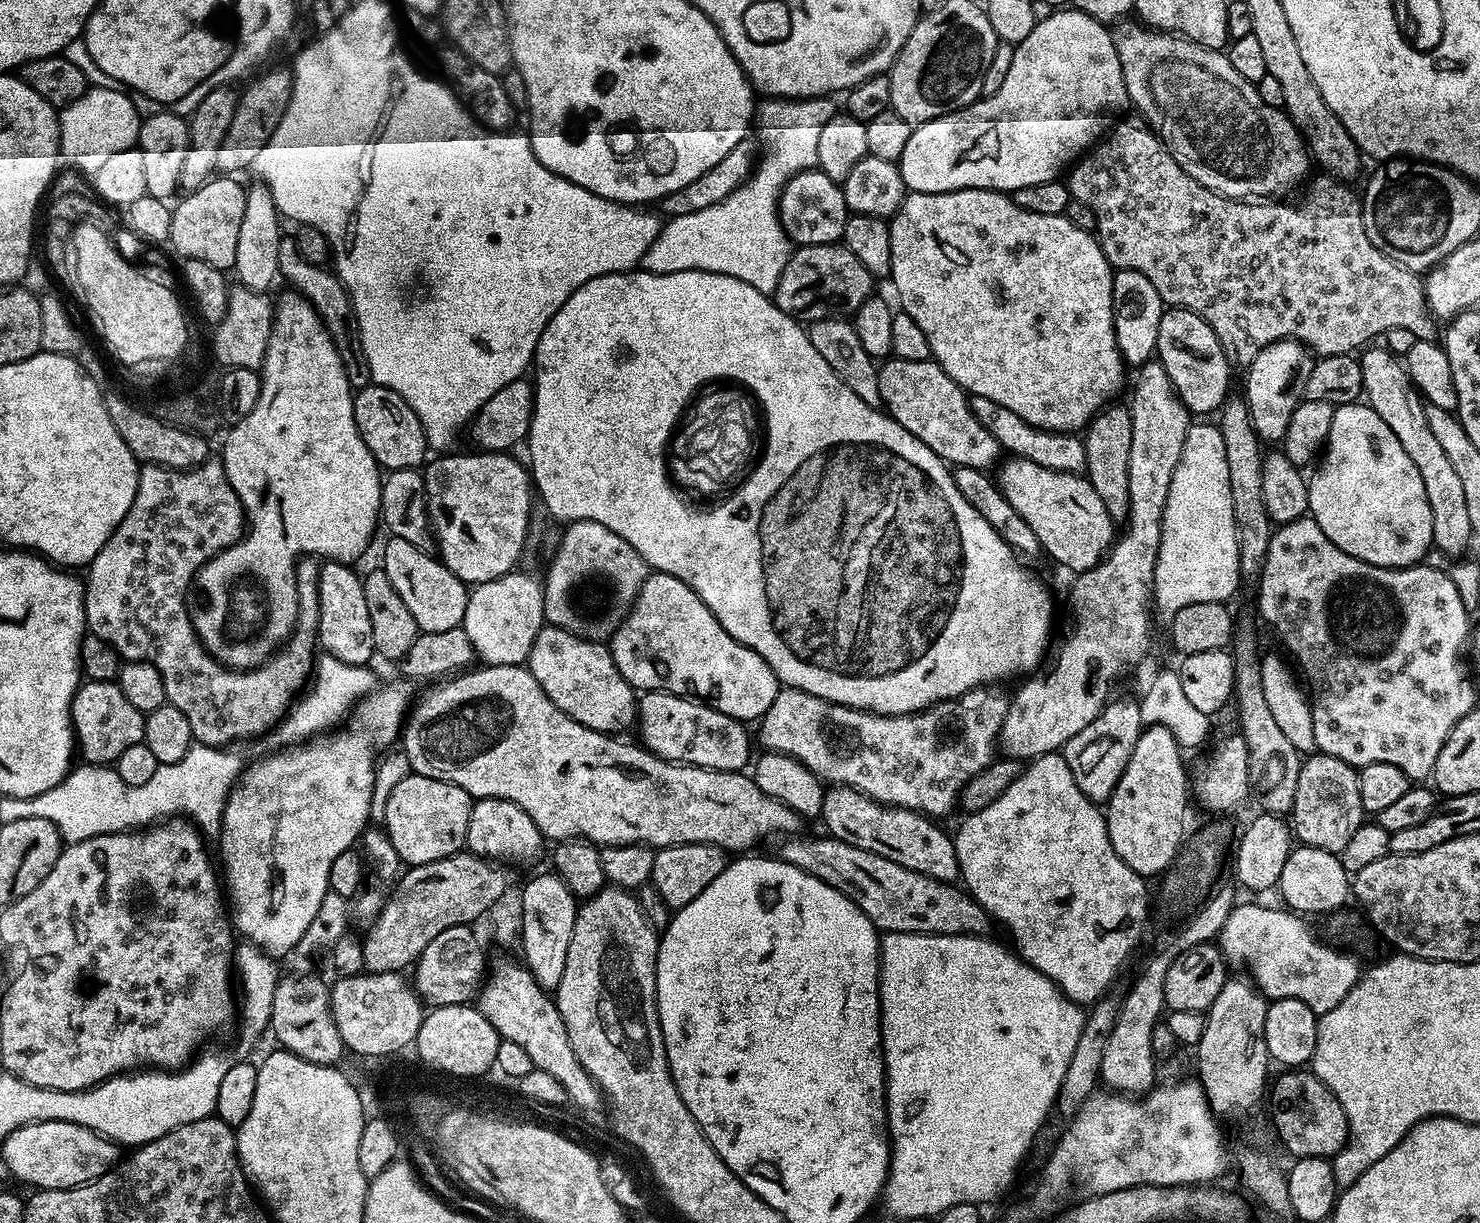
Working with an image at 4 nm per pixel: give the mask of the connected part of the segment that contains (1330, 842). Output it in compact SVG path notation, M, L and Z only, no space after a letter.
M1317 751L1300 765L1298 790L1294 790L1294 802L1290 813L1290 827L1301 845L1339 854L1346 850L1354 830L1365 823L1362 806L1360 773L1352 765Z

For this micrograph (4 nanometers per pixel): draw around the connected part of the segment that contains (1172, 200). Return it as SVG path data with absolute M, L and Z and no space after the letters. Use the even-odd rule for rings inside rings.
M1139 114L1131 115L1125 115L1117 120L1115 124L1111 125L1107 135L1091 151L1081 155L1071 165L1066 176L1068 195L1071 199L1090 206L1096 219L1094 235L1100 241L1102 254L1106 254L1108 263L1112 265L1113 269L1138 270L1138 274L1150 278L1150 283L1154 285L1154 290L1158 290L1165 305L1194 310L1194 314L1206 318L1206 322L1210 322L1210 330L1214 330L1214 334L1218 334L1218 342L1226 354L1229 365L1247 366L1252 363L1262 349L1279 340L1298 340L1317 357L1346 356L1353 350L1367 345L1371 341L1368 339L1375 332L1376 335L1385 332L1390 326L1390 322L1398 326L1406 326L1406 330L1410 330L1410 334L1414 334L1418 340L1437 339L1437 321L1428 311L1428 299L1424 293L1421 277L1408 268L1403 268L1398 262L1394 262L1394 258L1382 254L1382 250L1378 250L1378 246L1374 246L1370 242L1369 236L1366 235L1366 222L1362 222L1362 196L1357 189L1356 192L1352 189L1351 183L1335 180L1334 177L1327 174L1320 174L1320 177L1301 194L1297 204L1283 204L1285 201L1280 198L1264 198L1259 202L1231 200L1228 196L1223 196L1202 186L1202 182L1194 182L1194 178L1190 178L1190 174L1186 174L1178 166L1178 162L1174 162L1174 158L1168 153L1166 146L1158 139L1156 133L1148 127L1144 117Z

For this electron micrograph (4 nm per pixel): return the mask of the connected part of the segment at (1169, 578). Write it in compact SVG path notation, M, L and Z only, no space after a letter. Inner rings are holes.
M1193 423L1186 434L1186 442L1182 446L1182 454L1178 466L1174 470L1174 478L1170 482L1170 494L1166 498L1166 510L1162 518L1162 542L1158 546L1158 558L1156 559L1156 578L1154 581L1154 612L1159 623L1166 626L1183 610L1185 606L1194 606L1194 602L1218 602L1219 604L1231 601L1236 587L1241 587L1242 581L1238 570L1238 534L1234 522L1234 506L1230 502L1230 469L1226 466L1226 442L1222 442L1222 434L1215 423L1196 424Z

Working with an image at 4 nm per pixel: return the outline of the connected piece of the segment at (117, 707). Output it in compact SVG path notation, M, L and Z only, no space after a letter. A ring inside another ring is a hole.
M88 680L81 683L76 693L72 695L72 731L76 734L76 746L79 755L84 755L83 759L87 763L97 766L115 765L116 759L126 750L135 744L144 743L144 717L145 713L140 712L122 694L122 690L114 682L94 682Z

